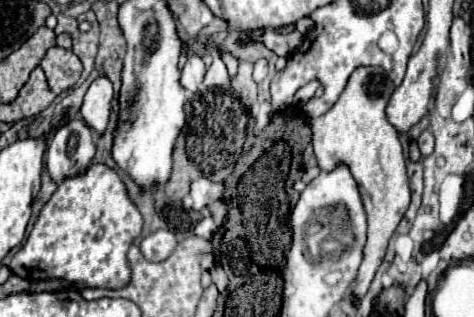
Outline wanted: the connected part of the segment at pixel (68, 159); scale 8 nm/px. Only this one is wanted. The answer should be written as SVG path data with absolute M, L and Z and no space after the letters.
M70 119L56 131L48 145L46 167L54 183L80 175L90 167L96 155L96 143L92 143L92 129L82 119Z

